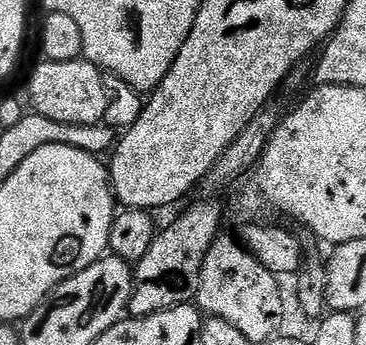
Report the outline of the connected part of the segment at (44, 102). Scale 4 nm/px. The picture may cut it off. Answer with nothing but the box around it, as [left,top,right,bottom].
[31,58,108,124]

